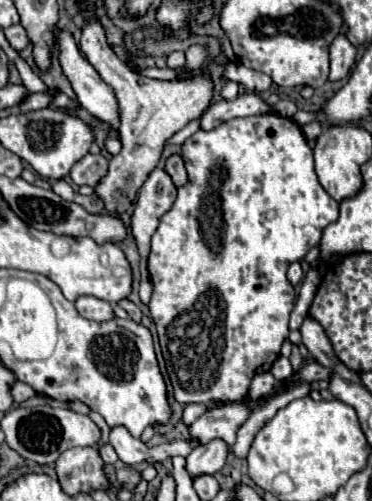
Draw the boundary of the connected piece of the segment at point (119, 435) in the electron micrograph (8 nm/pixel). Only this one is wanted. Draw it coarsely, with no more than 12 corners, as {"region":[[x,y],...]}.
{"region":[[113,428],[109,444],[127,466],[186,458],[195,440],[149,448],[125,428]]}

